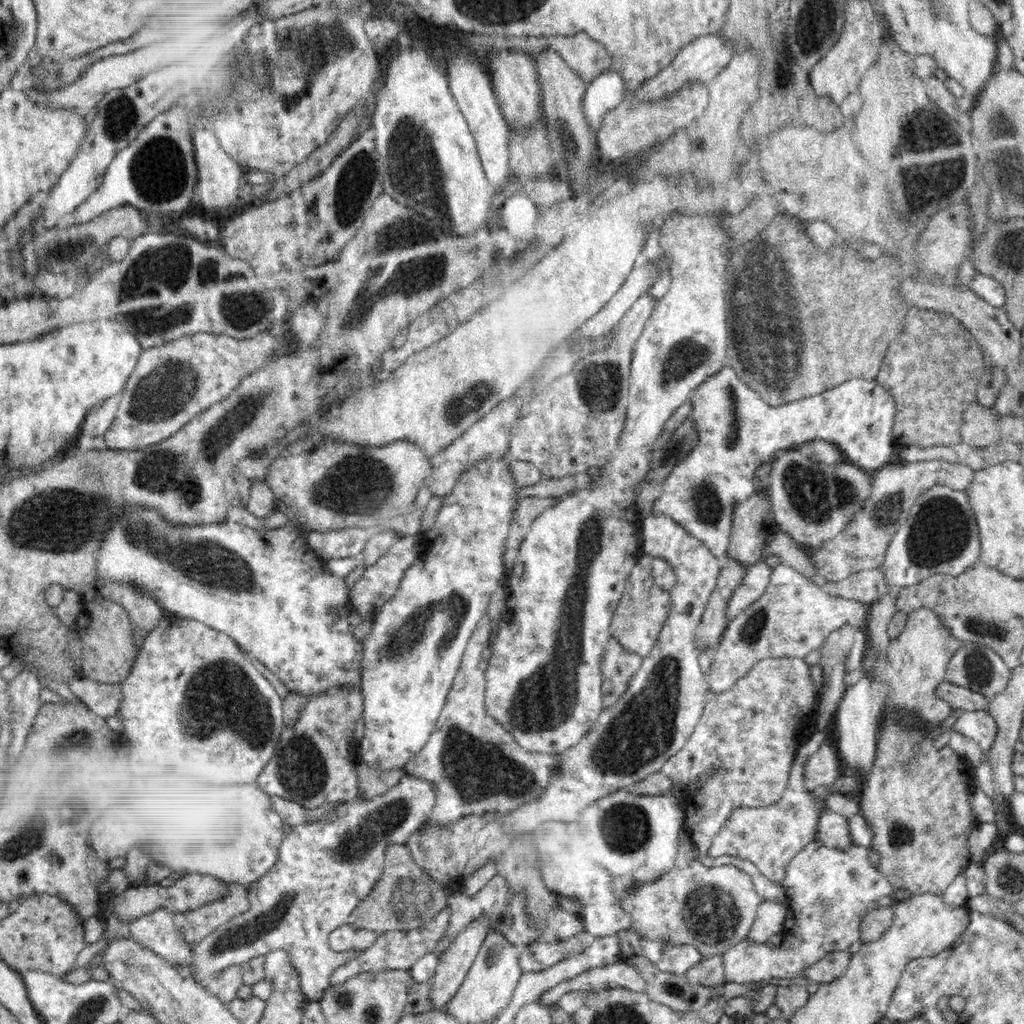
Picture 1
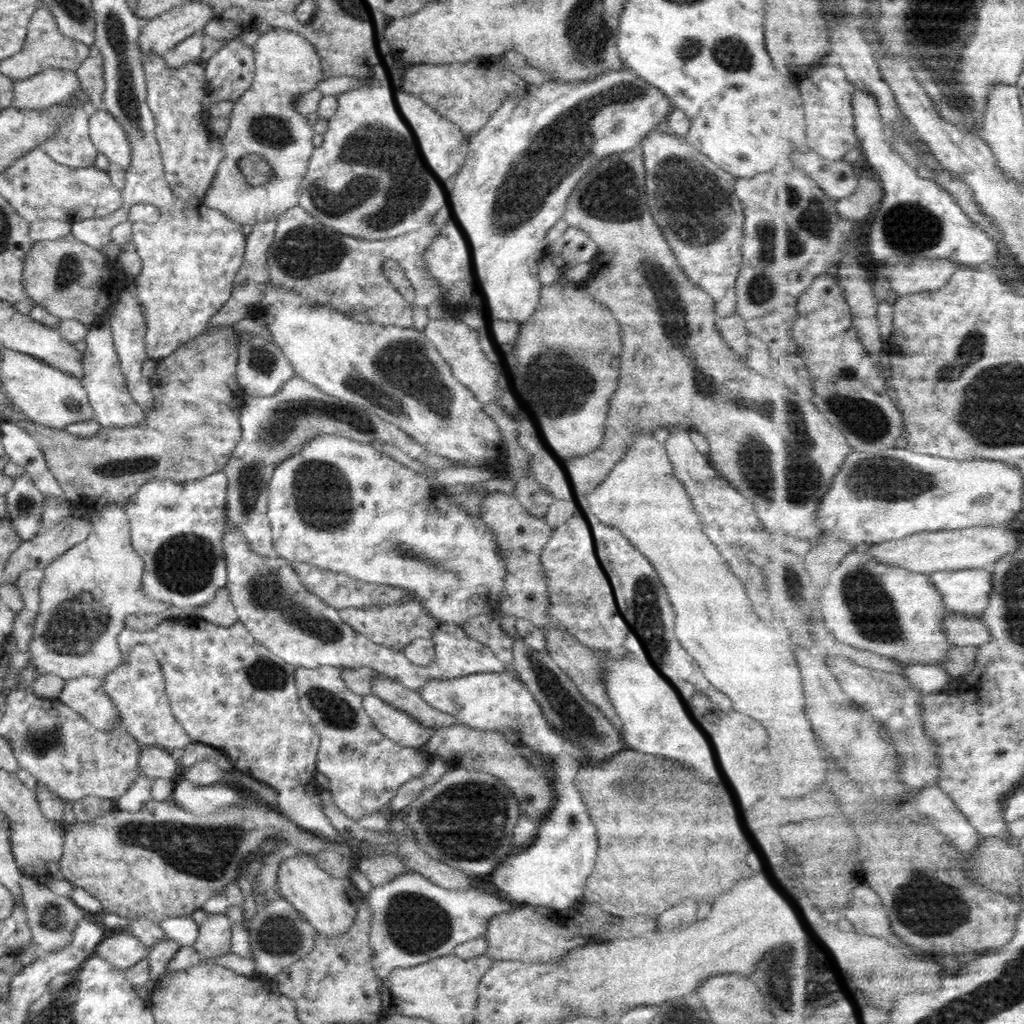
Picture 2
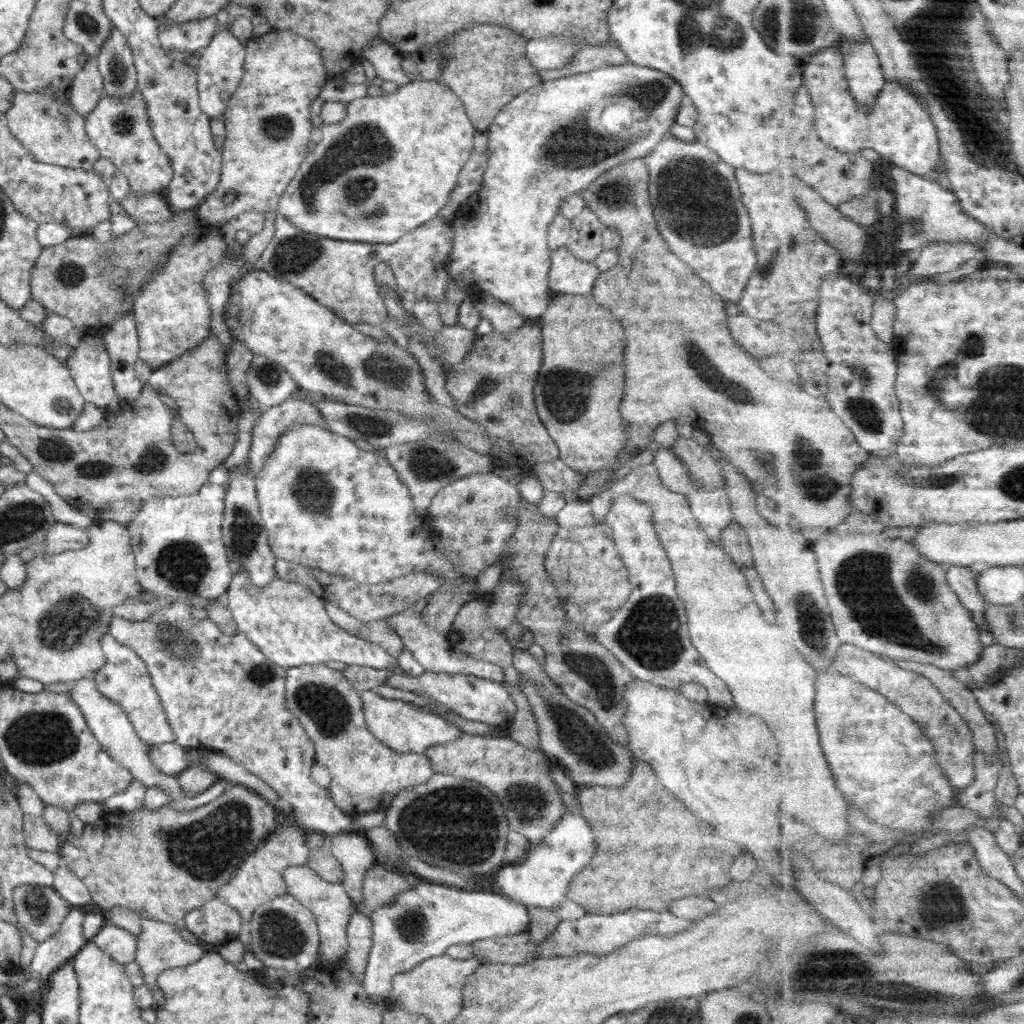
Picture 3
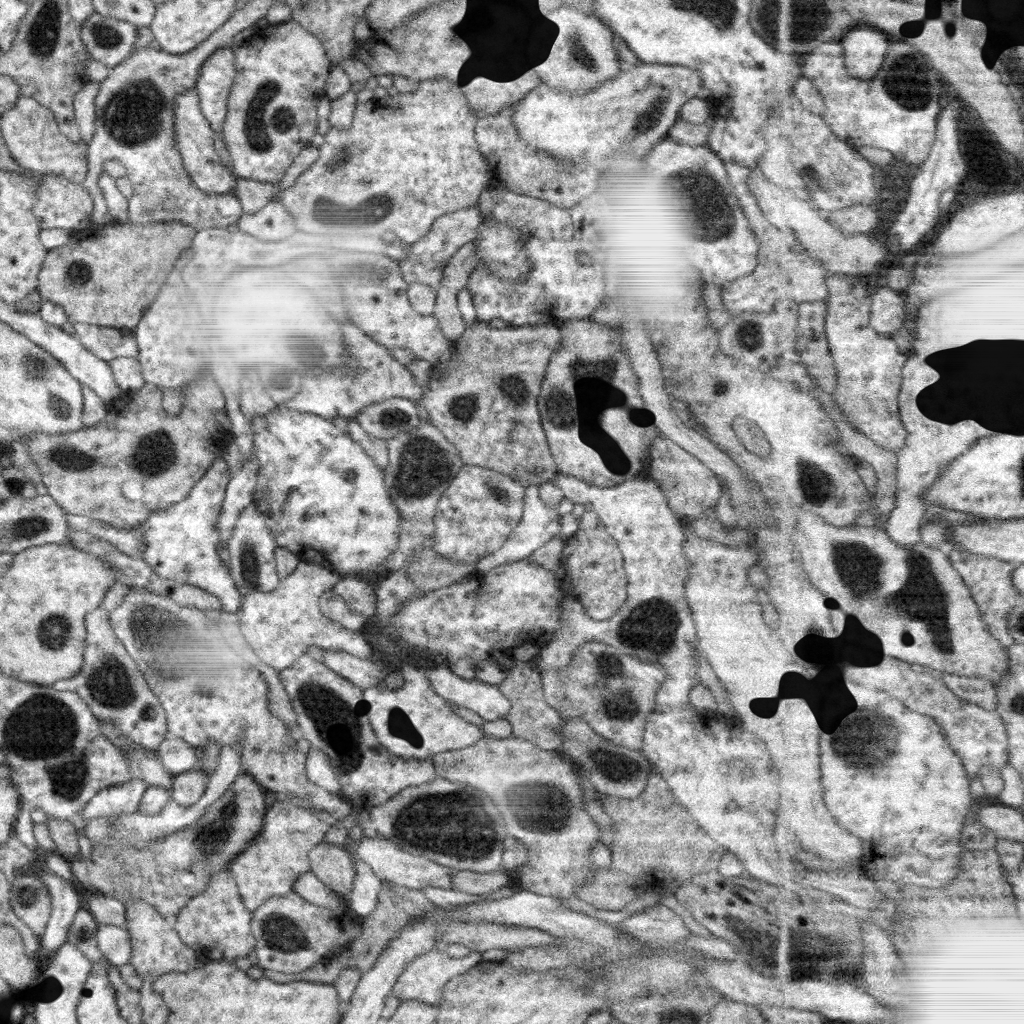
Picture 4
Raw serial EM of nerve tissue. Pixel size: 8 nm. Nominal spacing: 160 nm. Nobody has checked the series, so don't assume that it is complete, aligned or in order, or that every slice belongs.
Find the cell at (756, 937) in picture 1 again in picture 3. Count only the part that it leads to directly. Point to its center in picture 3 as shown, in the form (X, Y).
(111, 728)

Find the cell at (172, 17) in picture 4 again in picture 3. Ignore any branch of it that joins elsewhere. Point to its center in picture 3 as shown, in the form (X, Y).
(193, 36)

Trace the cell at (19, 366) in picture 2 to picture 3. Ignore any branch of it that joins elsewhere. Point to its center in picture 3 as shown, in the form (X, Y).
(27, 379)

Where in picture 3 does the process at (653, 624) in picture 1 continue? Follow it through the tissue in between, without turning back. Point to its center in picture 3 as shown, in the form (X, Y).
(379, 633)

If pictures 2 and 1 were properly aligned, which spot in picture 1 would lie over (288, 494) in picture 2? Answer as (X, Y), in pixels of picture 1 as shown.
(539, 741)

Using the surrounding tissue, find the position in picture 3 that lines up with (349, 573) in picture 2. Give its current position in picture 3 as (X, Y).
(345, 575)

